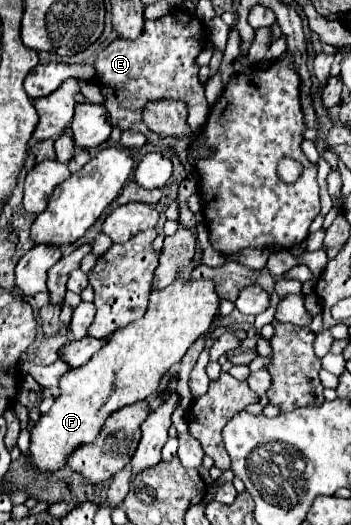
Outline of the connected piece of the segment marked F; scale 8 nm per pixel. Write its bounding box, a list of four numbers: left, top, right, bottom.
[29,260,219,472]

